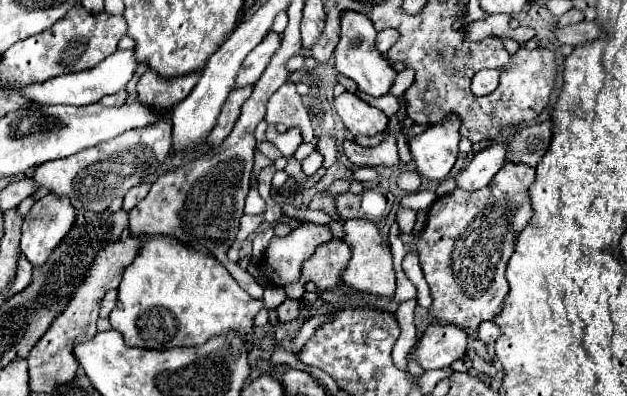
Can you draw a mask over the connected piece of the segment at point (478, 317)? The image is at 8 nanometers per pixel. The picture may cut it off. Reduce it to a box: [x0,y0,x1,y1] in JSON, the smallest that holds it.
[401,163,535,329]

